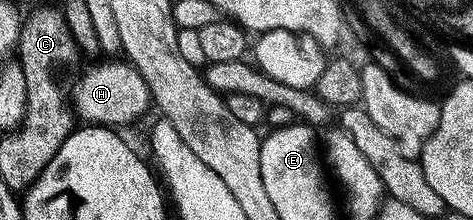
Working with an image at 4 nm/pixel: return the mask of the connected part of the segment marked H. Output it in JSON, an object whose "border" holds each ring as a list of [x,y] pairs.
{"border":[[[110,58],[88,67],[84,74],[77,80],[73,90],[70,90],[70,102],[75,115],[86,124],[105,125],[111,128],[122,128],[124,124],[136,121],[146,110],[151,107],[152,99],[147,82],[140,76],[137,69],[124,60]]]}

